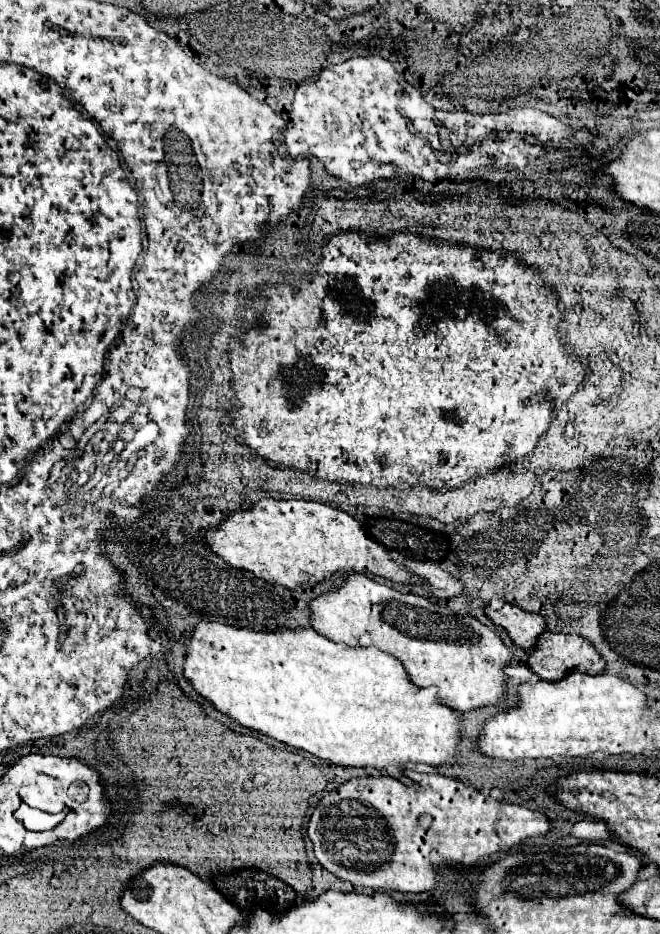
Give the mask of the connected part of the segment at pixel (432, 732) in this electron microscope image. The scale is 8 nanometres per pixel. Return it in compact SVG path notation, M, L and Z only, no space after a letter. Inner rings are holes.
M199 622L183 668L193 688L203 698L211 700L217 710L249 730L267 734L287 746L301 748L321 760L353 768L385 770L405 784L411 784L405 776L407 764L451 766L459 762L457 744L461 742L461 712L439 704L435 686L415 688L403 664L377 648L349 648L319 636L313 628L253 632L223 622Z

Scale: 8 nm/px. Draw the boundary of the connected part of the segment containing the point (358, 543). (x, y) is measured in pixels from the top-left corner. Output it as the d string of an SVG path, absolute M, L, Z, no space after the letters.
M263 498L251 510L229 516L217 530L205 530L211 550L233 568L253 570L257 578L281 586L315 586L339 572L359 572L403 584L427 584L395 562L383 544L367 536L367 528L349 514L311 500Z

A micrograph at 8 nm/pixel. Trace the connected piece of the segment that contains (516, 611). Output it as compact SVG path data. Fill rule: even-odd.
M505 604L501 610L487 606L485 614L493 620L493 624L503 626L509 632L511 640L523 650L535 648L535 640L539 640L539 634L543 634L543 630L547 630L547 622L541 614L525 612L511 604Z

